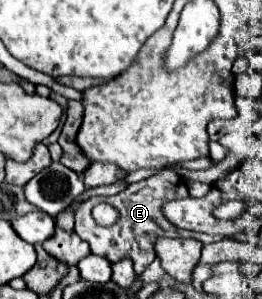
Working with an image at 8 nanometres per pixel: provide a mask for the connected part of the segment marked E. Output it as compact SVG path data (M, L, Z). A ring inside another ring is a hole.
M165 170L165 172L159 172L147 180L141 180L137 184L129 184L127 190L119 192L117 196L95 196L95 198L89 198L85 202L79 204L79 208L75 210L75 232L81 236L81 239L87 241L90 245L90 251L92 254L103 256L107 258L111 263L117 262L122 258L131 258L134 262L134 270L137 276L155 260L155 238L159 236L167 236L167 238L195 238L203 244L211 244L211 242L217 242L221 240L219 236L209 236L209 234L201 234L201 232L189 232L189 230L179 230L175 228L173 224L169 224L163 214L161 214L161 206L169 200L175 200L175 198L187 198L189 192L187 192L187 186L185 186L185 180L175 174L173 170ZM99 202L107 202L111 204L117 212L119 212L119 218L113 226L99 226L93 216L91 216L91 210L95 204Z

